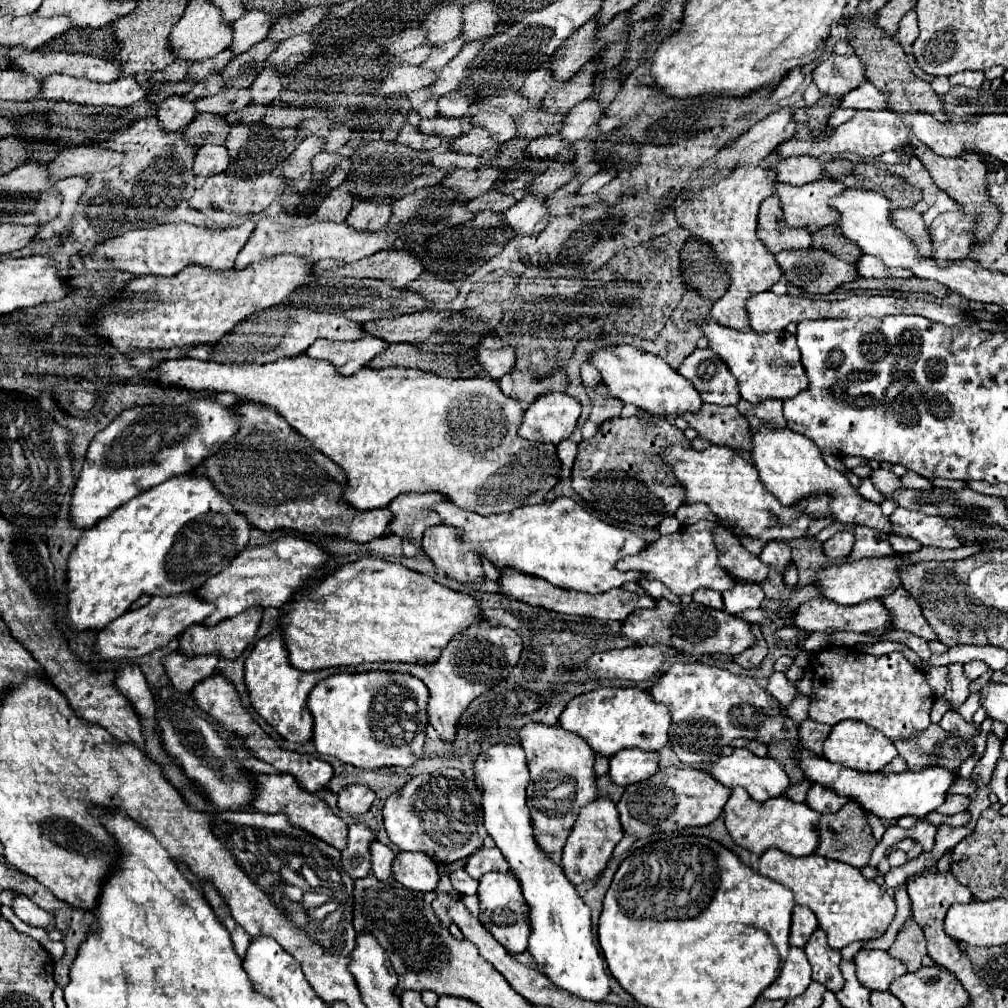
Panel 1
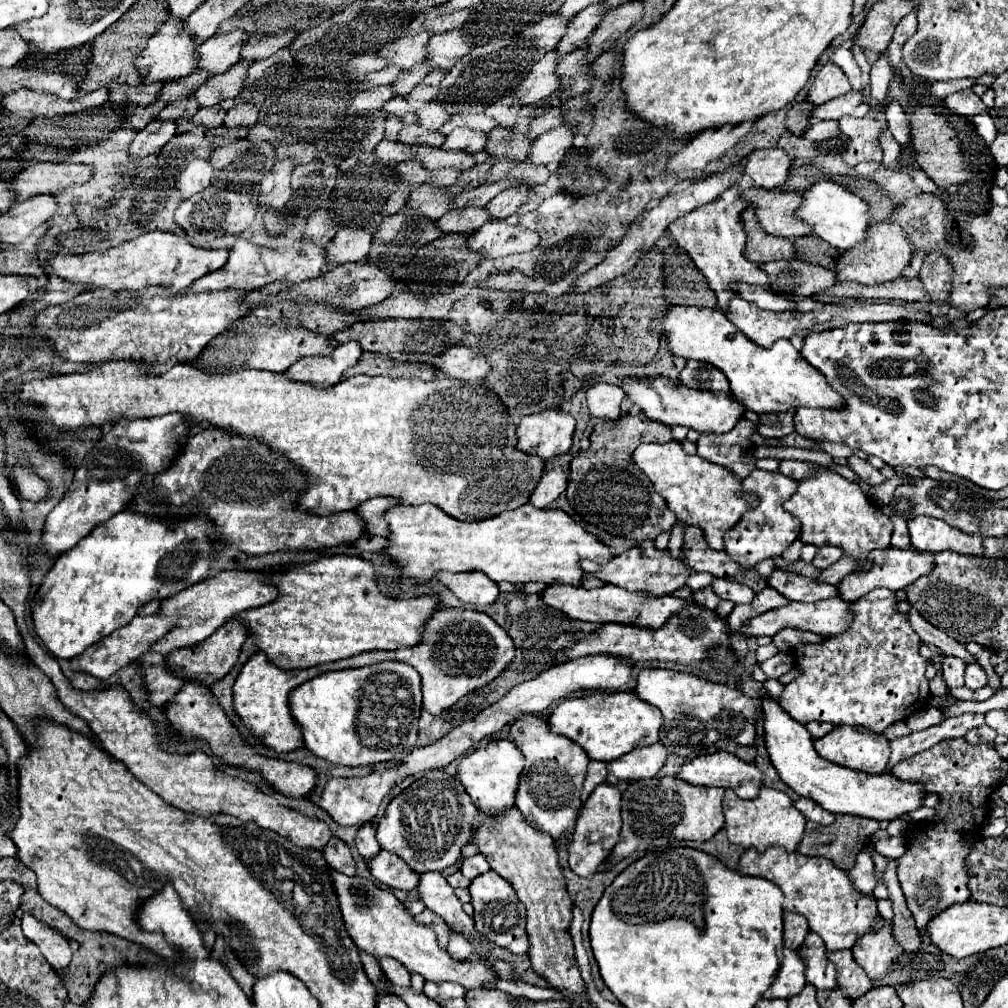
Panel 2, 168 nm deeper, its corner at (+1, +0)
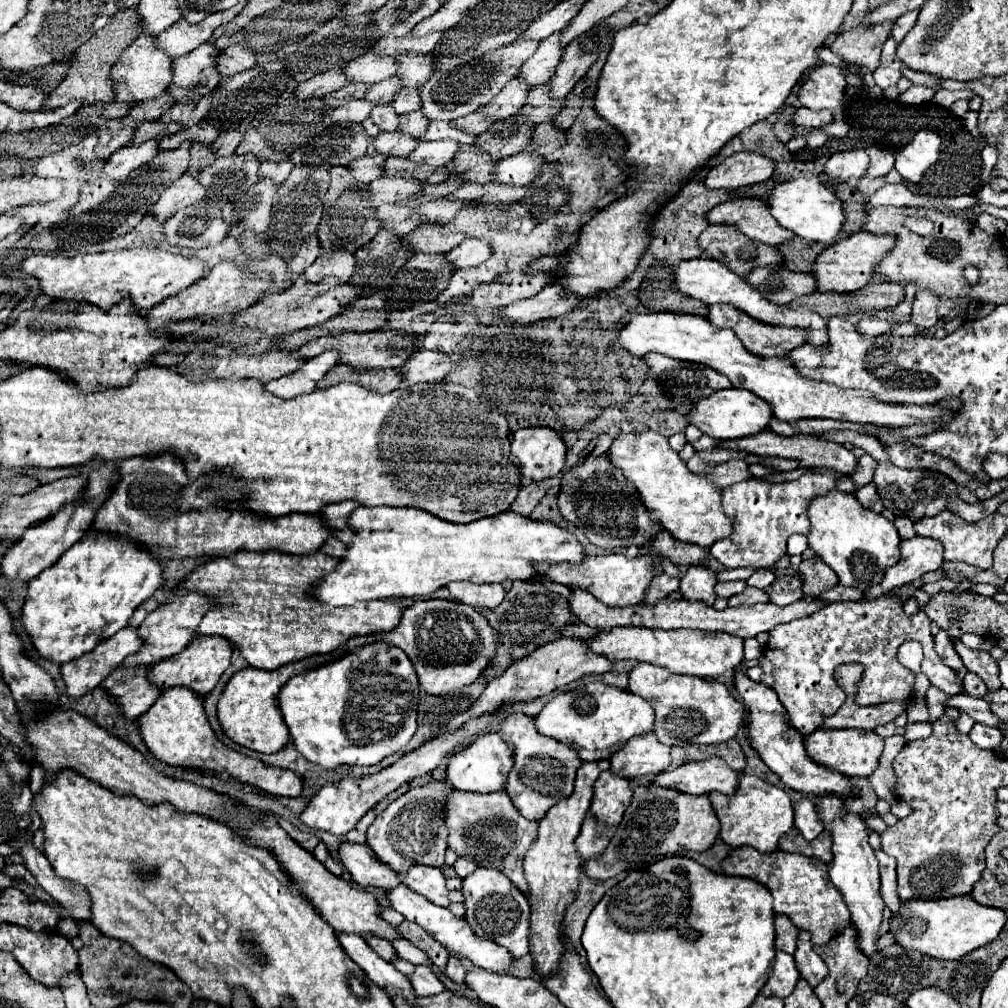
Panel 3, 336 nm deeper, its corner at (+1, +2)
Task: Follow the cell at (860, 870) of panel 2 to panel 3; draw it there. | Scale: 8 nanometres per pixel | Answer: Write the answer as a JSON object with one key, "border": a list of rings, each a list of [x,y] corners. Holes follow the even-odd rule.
{"border":[[[820,796],[814,800],[818,808],[818,818],[822,818],[824,830],[832,836],[832,862],[828,864],[828,874],[834,886],[842,892],[844,902],[852,914],[852,926],[858,930],[858,946],[864,950],[866,956],[876,954],[876,932],[884,918],[884,904],[898,912],[900,908],[900,896],[896,892],[896,860],[882,850],[874,850],[868,844],[868,828],[864,818],[858,814],[846,812],[844,802],[838,796]],[[878,858],[878,860],[876,860]],[[878,862],[880,862],[880,874],[878,874]],[[884,898],[884,900],[882,900]]]}

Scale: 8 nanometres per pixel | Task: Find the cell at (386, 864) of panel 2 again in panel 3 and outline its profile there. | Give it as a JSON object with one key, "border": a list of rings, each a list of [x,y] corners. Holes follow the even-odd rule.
{"border":[[[342,842],[338,848],[338,858],[352,874],[352,880],[360,886],[380,886],[388,890],[400,884],[400,876],[376,856],[372,856],[368,844]]]}

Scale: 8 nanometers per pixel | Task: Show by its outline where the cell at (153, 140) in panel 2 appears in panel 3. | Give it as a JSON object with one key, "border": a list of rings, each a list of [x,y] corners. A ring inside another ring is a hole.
{"border":[[[148,140],[140,146],[126,146],[124,150],[116,150],[112,158],[104,164],[104,176],[110,180],[124,180],[132,170],[150,162],[158,154],[158,140]]]}

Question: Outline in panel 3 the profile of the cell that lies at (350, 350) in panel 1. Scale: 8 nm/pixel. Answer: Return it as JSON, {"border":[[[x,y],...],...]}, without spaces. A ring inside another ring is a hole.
{"border":[[[326,350],[324,354],[314,356],[312,360],[306,360],[296,372],[264,384],[264,390],[268,390],[272,396],[284,398],[284,400],[296,398],[300,394],[308,394],[316,388],[316,384],[322,380],[322,376],[332,366],[336,366],[336,360],[338,360],[338,354],[334,350],[330,350],[330,352]]]}

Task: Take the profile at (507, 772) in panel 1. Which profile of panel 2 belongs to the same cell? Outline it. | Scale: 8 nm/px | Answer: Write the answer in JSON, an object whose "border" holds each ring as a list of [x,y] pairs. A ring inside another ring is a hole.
{"border":[[[490,740],[486,746],[476,748],[472,754],[466,754],[458,764],[458,780],[468,790],[468,796],[480,812],[496,816],[504,808],[512,808],[516,800],[516,788],[520,784],[520,772],[524,768],[524,756],[512,744],[512,740]]]}

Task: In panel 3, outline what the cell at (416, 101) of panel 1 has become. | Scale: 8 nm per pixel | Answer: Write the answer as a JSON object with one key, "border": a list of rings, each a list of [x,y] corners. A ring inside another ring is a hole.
{"border":[[[390,104],[374,106],[370,112],[370,120],[382,130],[382,132],[394,132],[398,128],[398,114],[392,110]]]}

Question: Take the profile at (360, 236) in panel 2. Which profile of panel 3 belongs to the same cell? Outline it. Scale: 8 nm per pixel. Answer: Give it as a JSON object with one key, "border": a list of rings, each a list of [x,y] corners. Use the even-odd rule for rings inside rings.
{"border":[[[336,250],[330,254],[320,254],[314,260],[314,264],[304,270],[304,278],[306,278],[306,282],[316,284],[328,276],[334,276],[342,284],[346,284],[350,280],[352,272],[354,272],[354,254],[344,252],[344,250]]]}

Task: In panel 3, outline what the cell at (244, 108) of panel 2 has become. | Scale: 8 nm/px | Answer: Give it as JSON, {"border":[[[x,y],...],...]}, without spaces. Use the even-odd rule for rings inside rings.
{"border":[[[236,130],[222,132],[218,136],[218,140],[212,144],[212,150],[216,156],[230,156],[236,150],[236,146],[240,144],[240,140],[242,140],[242,134]]]}

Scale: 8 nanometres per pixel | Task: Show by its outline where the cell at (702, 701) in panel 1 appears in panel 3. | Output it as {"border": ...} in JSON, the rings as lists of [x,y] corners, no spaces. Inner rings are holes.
{"border":[[[640,662],[630,670],[628,690],[652,704],[656,710],[654,734],[666,746],[726,742],[736,736],[744,720],[744,704],[738,702],[724,684],[686,674],[670,674],[668,668],[648,662]]]}

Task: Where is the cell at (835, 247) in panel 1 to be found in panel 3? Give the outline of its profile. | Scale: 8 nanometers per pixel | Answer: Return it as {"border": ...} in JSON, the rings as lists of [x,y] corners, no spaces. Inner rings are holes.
{"border":[[[792,238],[784,244],[778,246],[778,252],[784,258],[784,266],[792,272],[804,272],[808,274],[812,270],[812,264],[816,256],[824,250],[826,246],[820,242],[804,242],[802,238]]]}

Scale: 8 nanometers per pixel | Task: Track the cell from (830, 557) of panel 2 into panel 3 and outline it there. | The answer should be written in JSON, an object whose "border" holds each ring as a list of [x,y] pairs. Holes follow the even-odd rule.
{"border":[[[816,556],[810,560],[802,560],[802,564],[798,566],[798,576],[804,582],[804,596],[810,598],[818,598],[824,590],[830,590],[838,584],[836,574]]]}

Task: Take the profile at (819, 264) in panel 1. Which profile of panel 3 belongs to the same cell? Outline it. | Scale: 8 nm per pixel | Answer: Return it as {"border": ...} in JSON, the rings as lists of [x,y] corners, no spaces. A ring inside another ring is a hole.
{"border":[[[784,266],[756,268],[746,276],[746,282],[754,286],[768,302],[780,306],[816,290],[816,280],[812,274],[792,272]]]}

